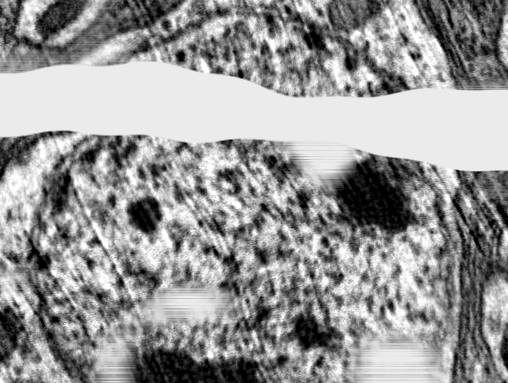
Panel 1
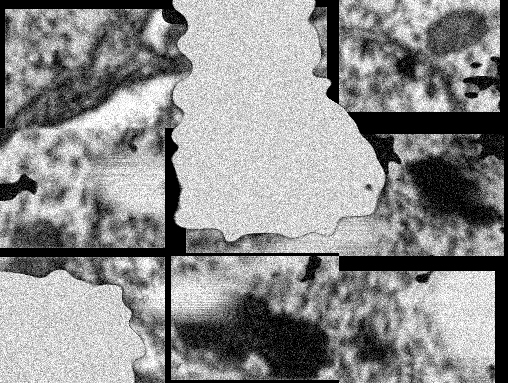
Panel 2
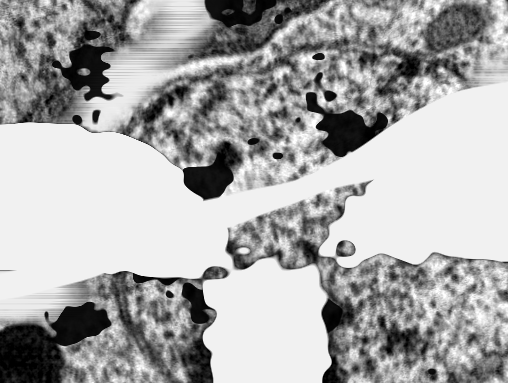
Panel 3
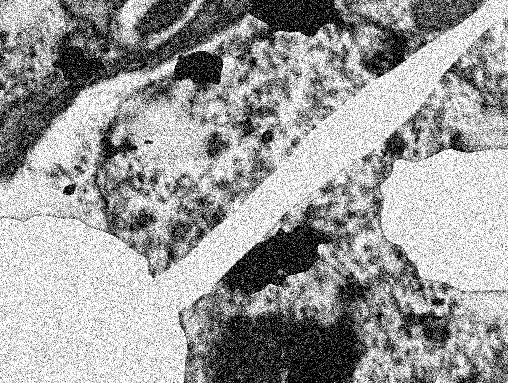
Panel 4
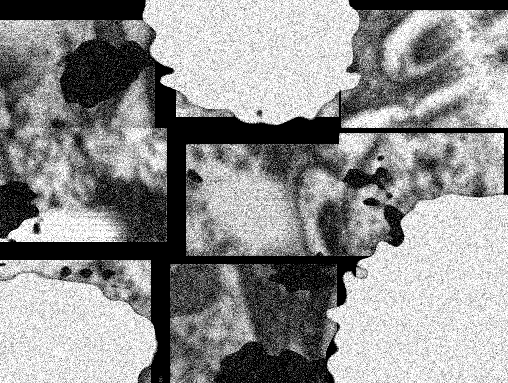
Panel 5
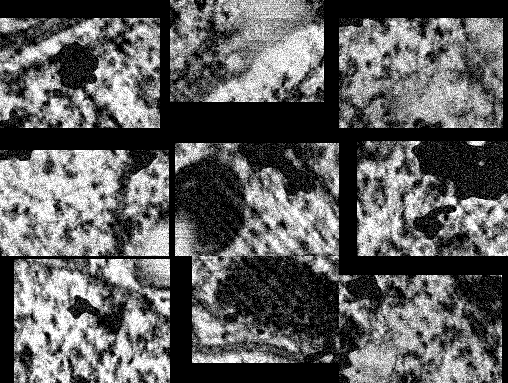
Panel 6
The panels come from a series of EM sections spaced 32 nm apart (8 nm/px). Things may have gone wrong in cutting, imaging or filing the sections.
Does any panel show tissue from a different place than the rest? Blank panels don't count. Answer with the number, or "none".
none

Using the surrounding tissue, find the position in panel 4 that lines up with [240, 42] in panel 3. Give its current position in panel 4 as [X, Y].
[219, 23]

